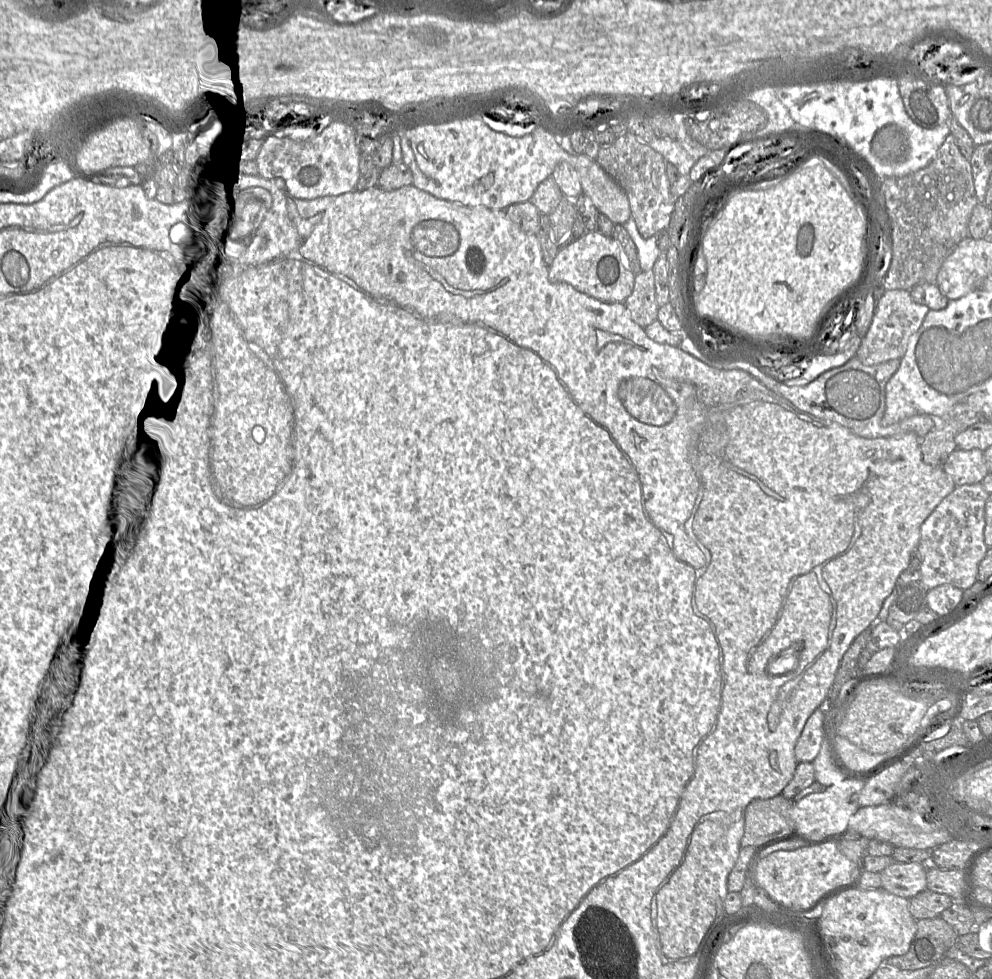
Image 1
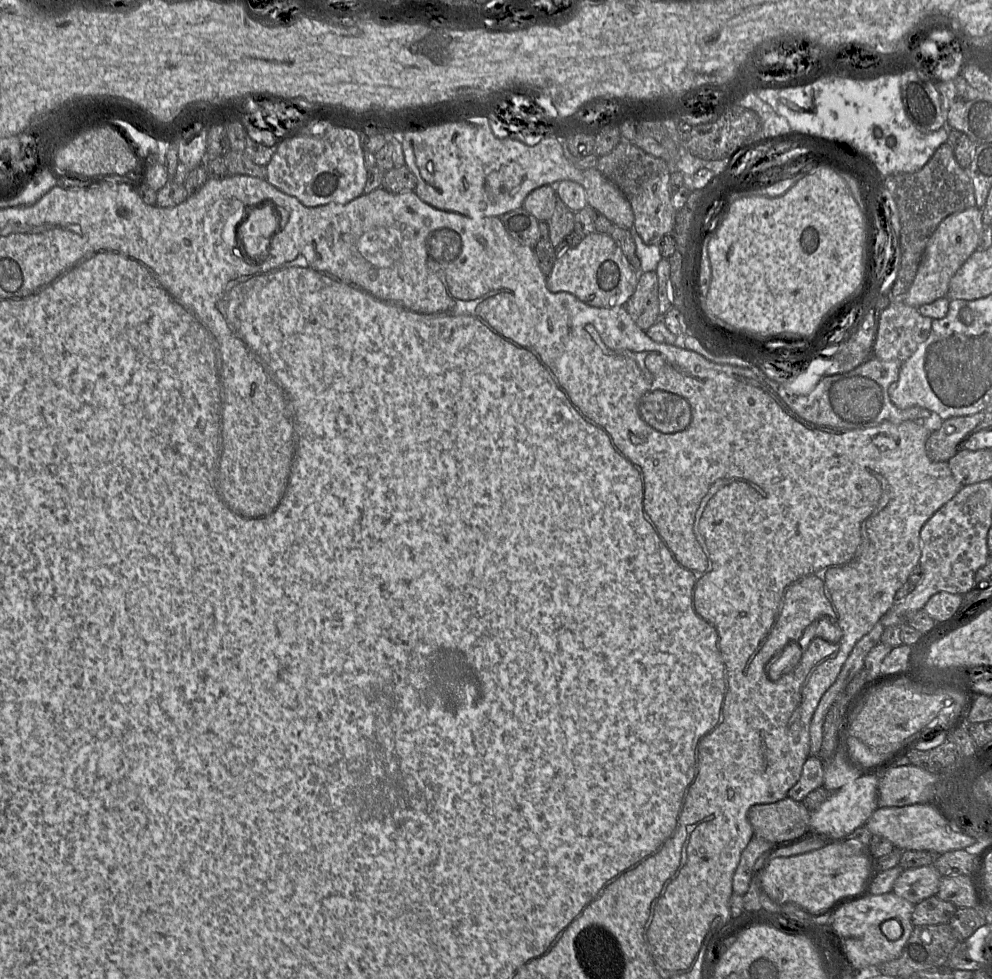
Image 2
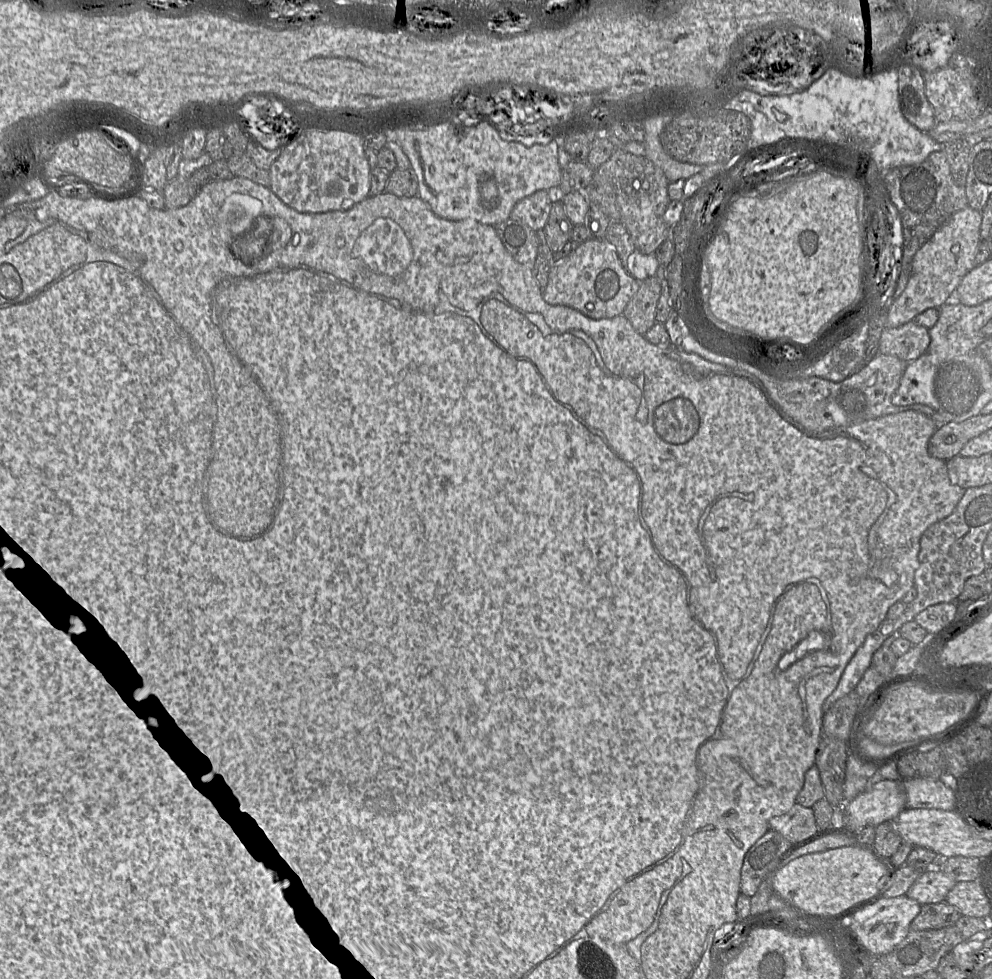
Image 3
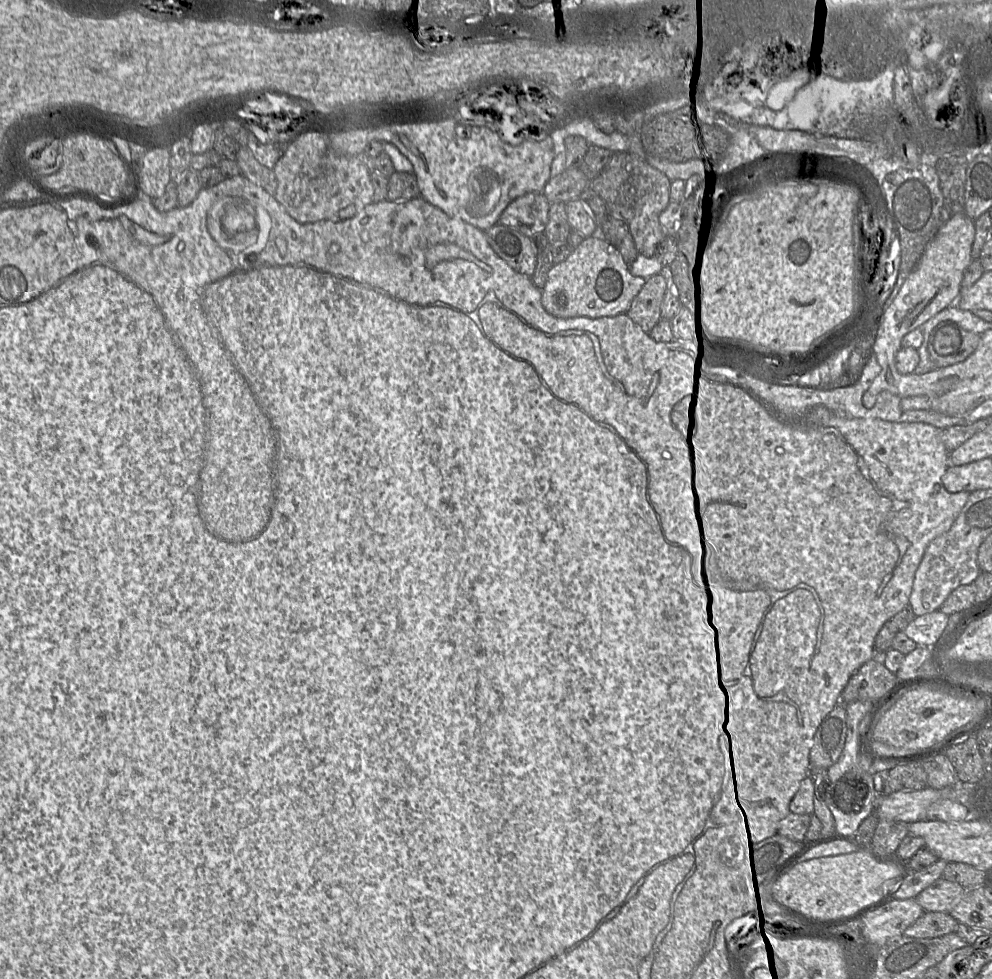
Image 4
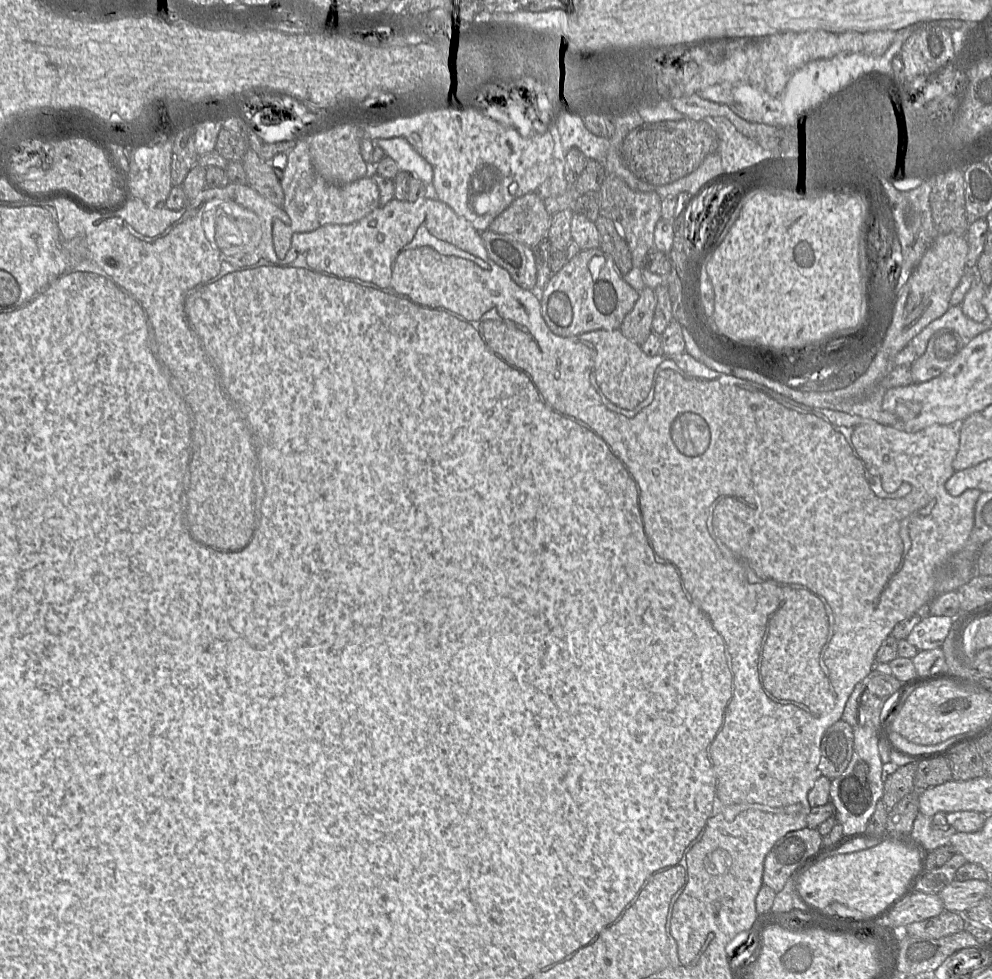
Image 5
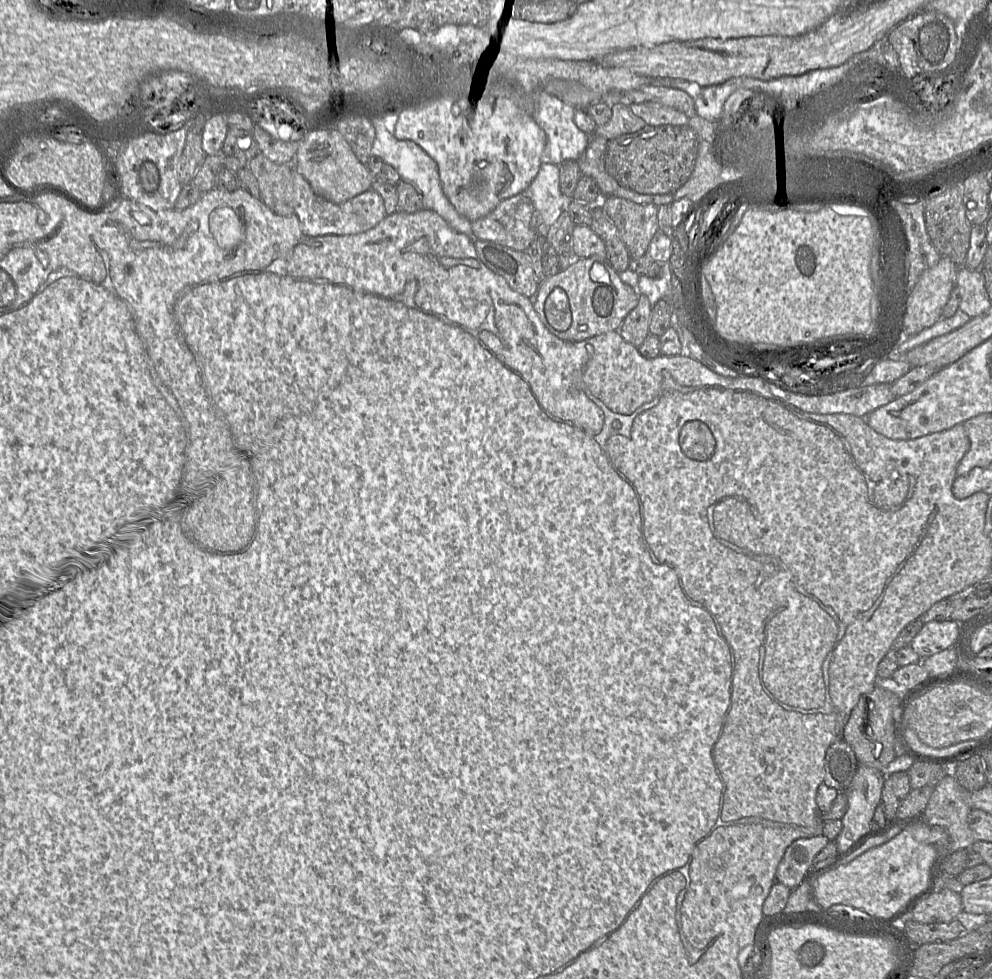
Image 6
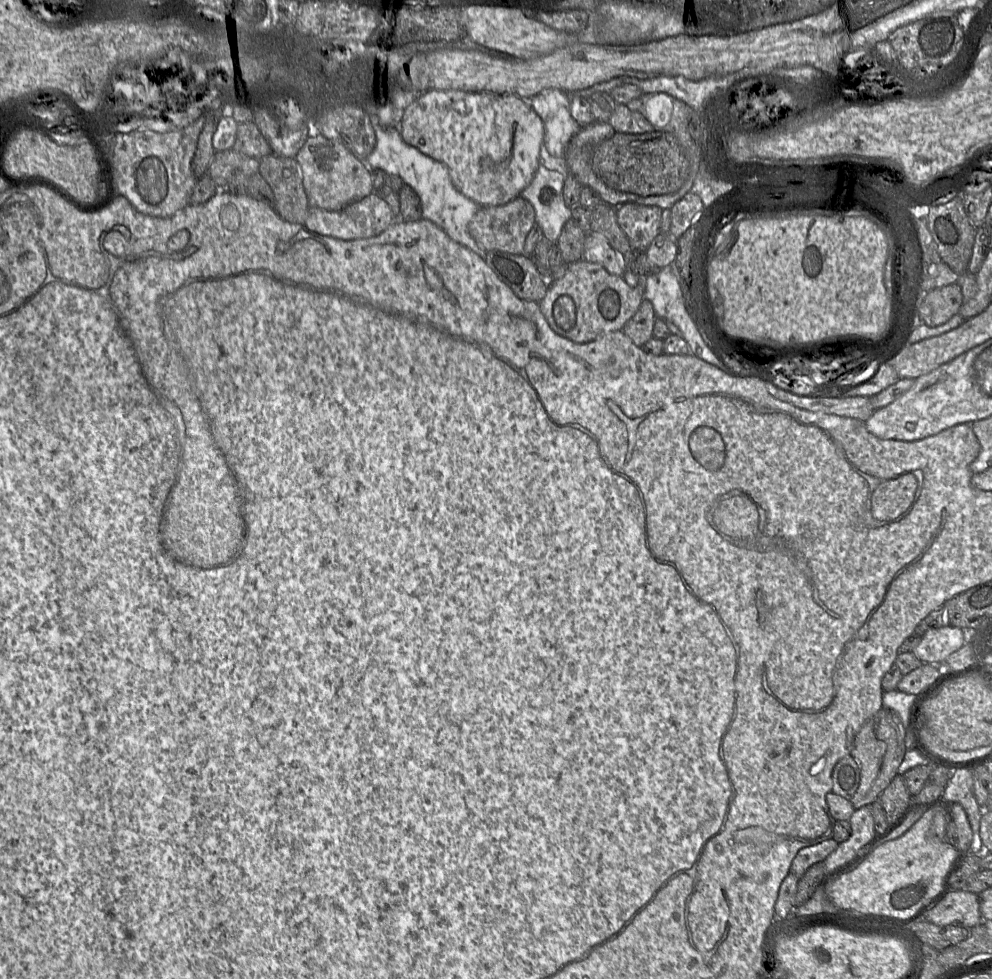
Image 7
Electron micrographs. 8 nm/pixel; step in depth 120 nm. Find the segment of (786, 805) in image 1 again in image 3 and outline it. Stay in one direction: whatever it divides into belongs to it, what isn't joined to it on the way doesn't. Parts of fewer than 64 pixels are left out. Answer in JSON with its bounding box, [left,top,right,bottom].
[769,803,818,842]

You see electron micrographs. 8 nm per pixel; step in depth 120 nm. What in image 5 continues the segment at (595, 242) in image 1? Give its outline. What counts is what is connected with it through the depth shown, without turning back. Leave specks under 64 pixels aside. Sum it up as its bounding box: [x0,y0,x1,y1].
[537,248,639,337]

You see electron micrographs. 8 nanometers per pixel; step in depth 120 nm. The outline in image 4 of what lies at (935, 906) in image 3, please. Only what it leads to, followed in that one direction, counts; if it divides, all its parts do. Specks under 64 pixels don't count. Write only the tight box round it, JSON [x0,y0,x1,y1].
[904,911,958,938]

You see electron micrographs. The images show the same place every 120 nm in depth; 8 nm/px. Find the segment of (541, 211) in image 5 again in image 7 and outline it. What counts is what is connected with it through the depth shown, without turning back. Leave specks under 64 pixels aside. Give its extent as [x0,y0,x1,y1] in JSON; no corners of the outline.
[468,196,535,254]

